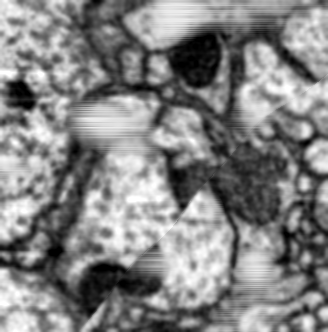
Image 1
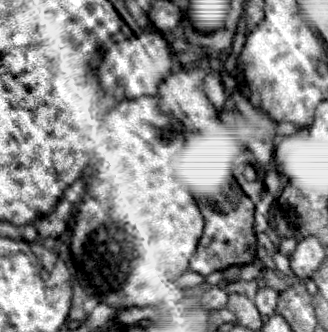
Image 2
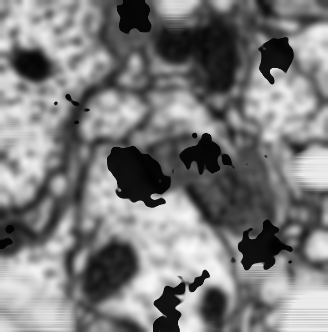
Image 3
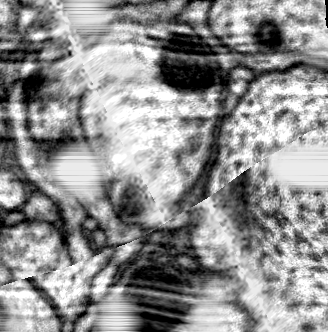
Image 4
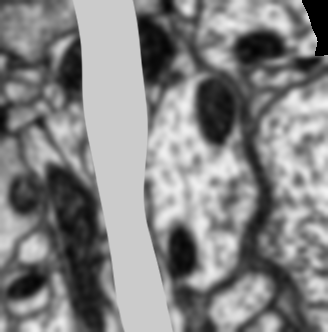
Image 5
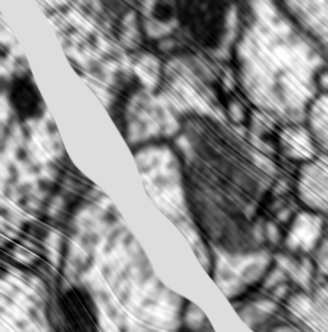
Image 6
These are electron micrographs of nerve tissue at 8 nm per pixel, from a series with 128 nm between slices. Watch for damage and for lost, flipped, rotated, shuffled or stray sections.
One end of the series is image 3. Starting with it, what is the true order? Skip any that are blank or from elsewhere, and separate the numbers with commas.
3, 6, 1, 2, 4, 5

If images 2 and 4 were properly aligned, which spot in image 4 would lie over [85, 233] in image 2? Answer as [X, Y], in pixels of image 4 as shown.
[211, 72]

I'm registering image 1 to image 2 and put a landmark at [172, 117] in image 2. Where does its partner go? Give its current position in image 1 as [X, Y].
[170, 143]

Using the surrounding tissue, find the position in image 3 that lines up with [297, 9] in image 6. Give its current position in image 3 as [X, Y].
[297, 47]

